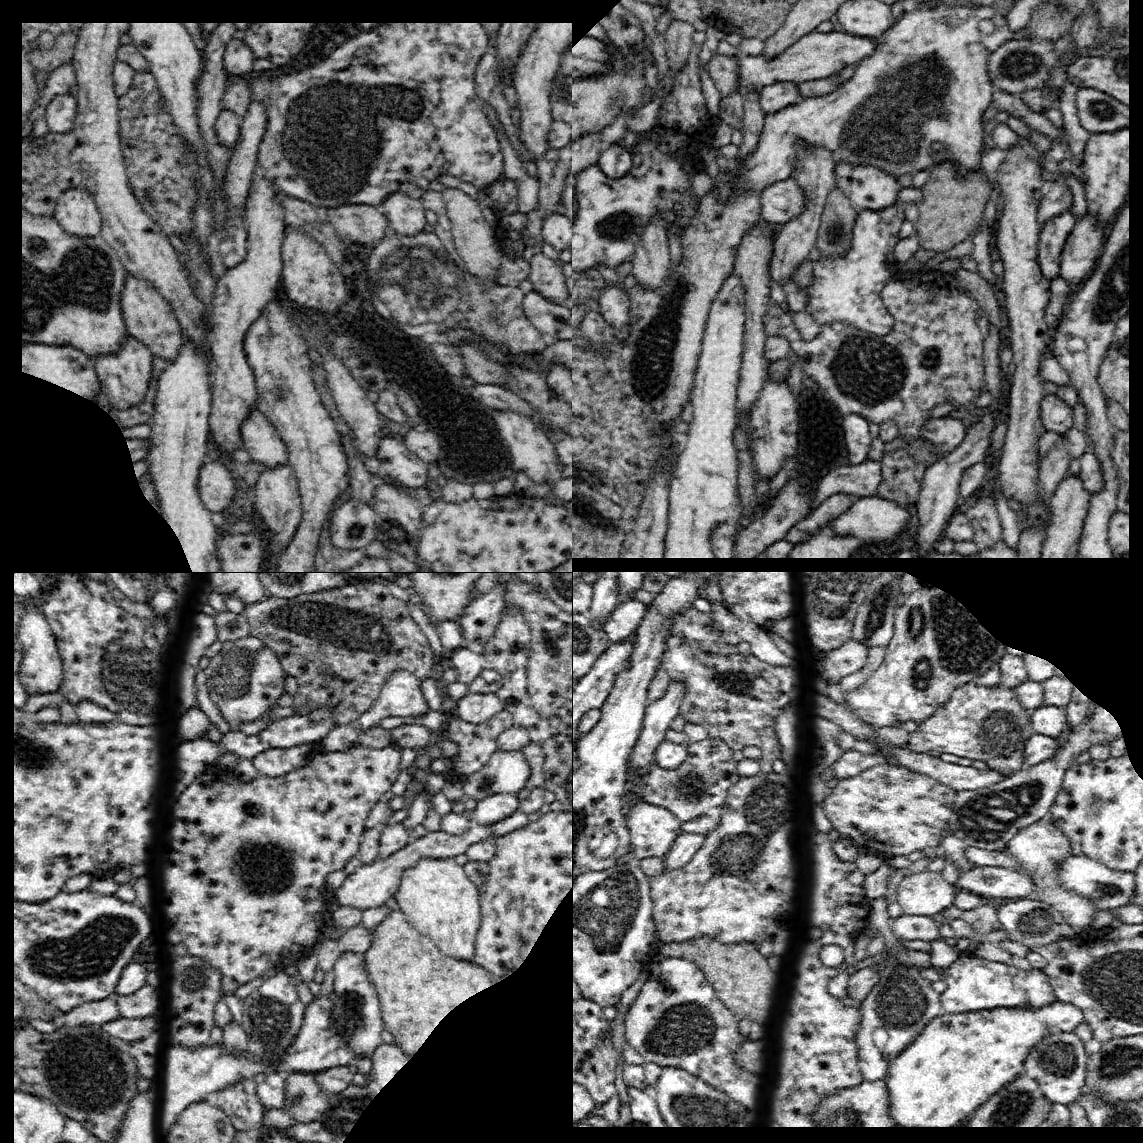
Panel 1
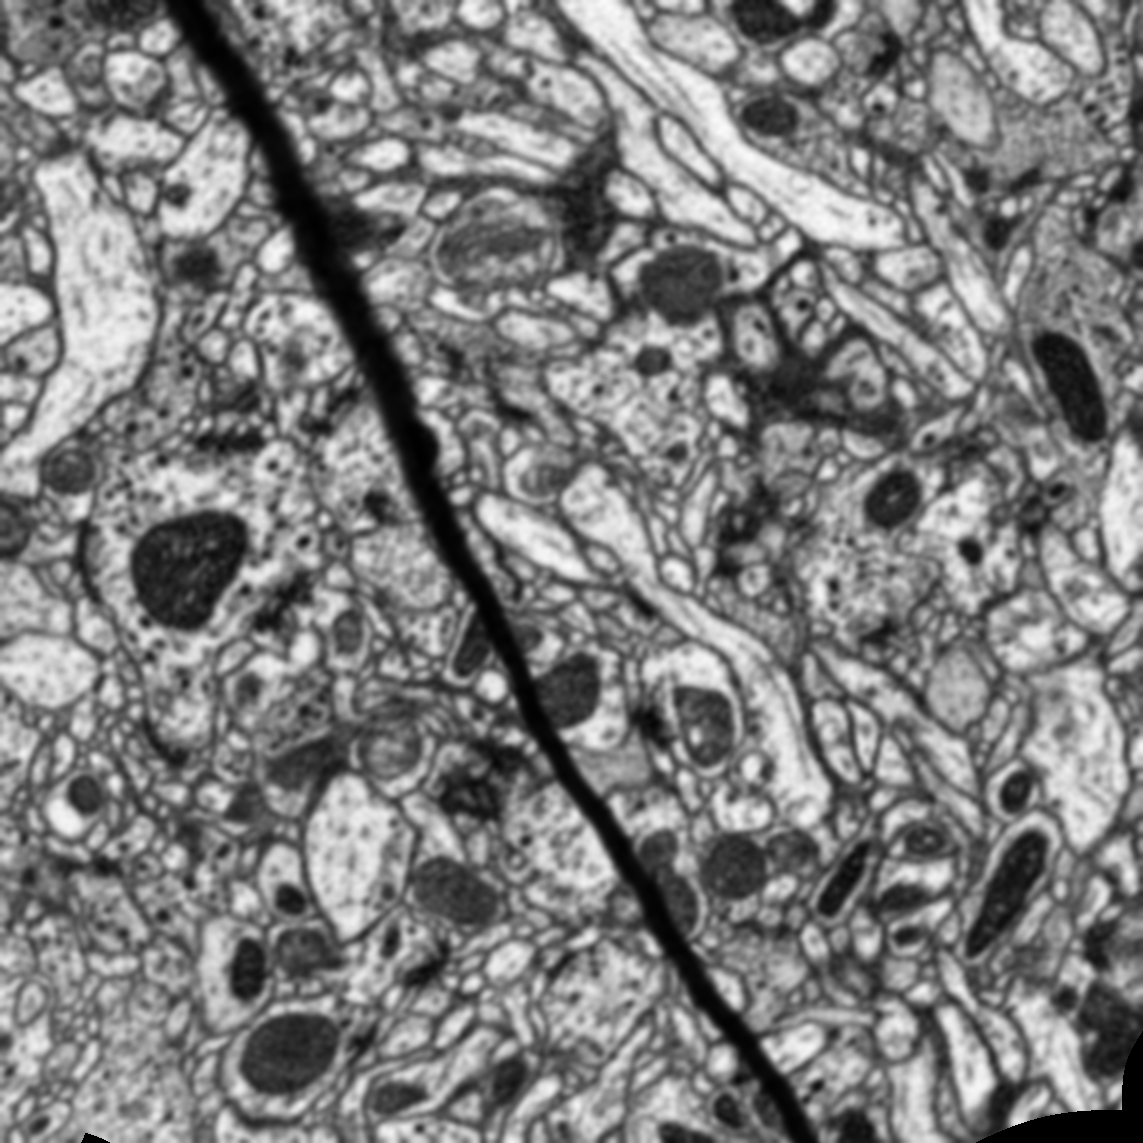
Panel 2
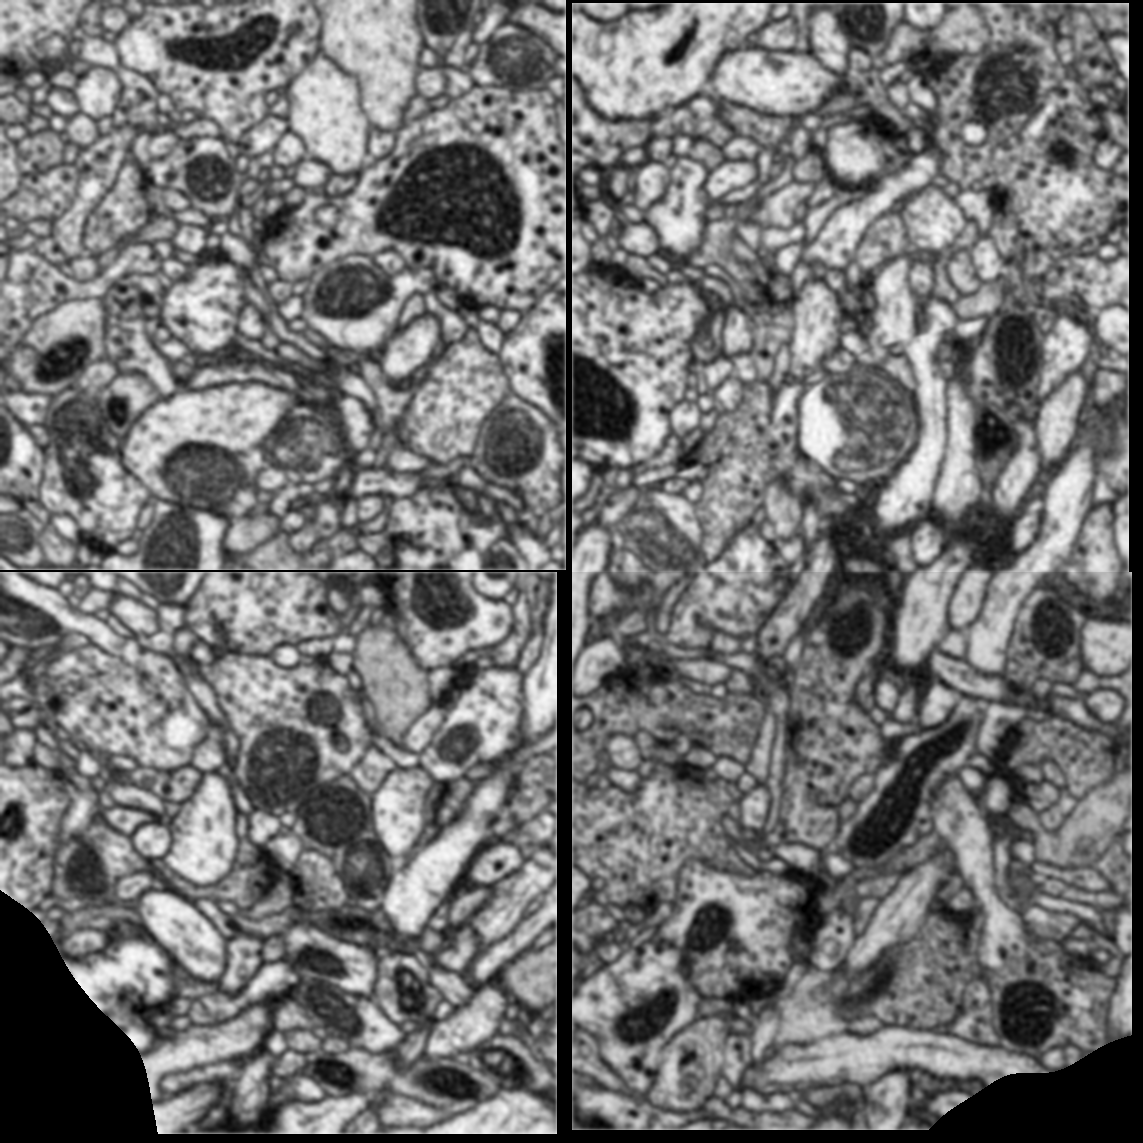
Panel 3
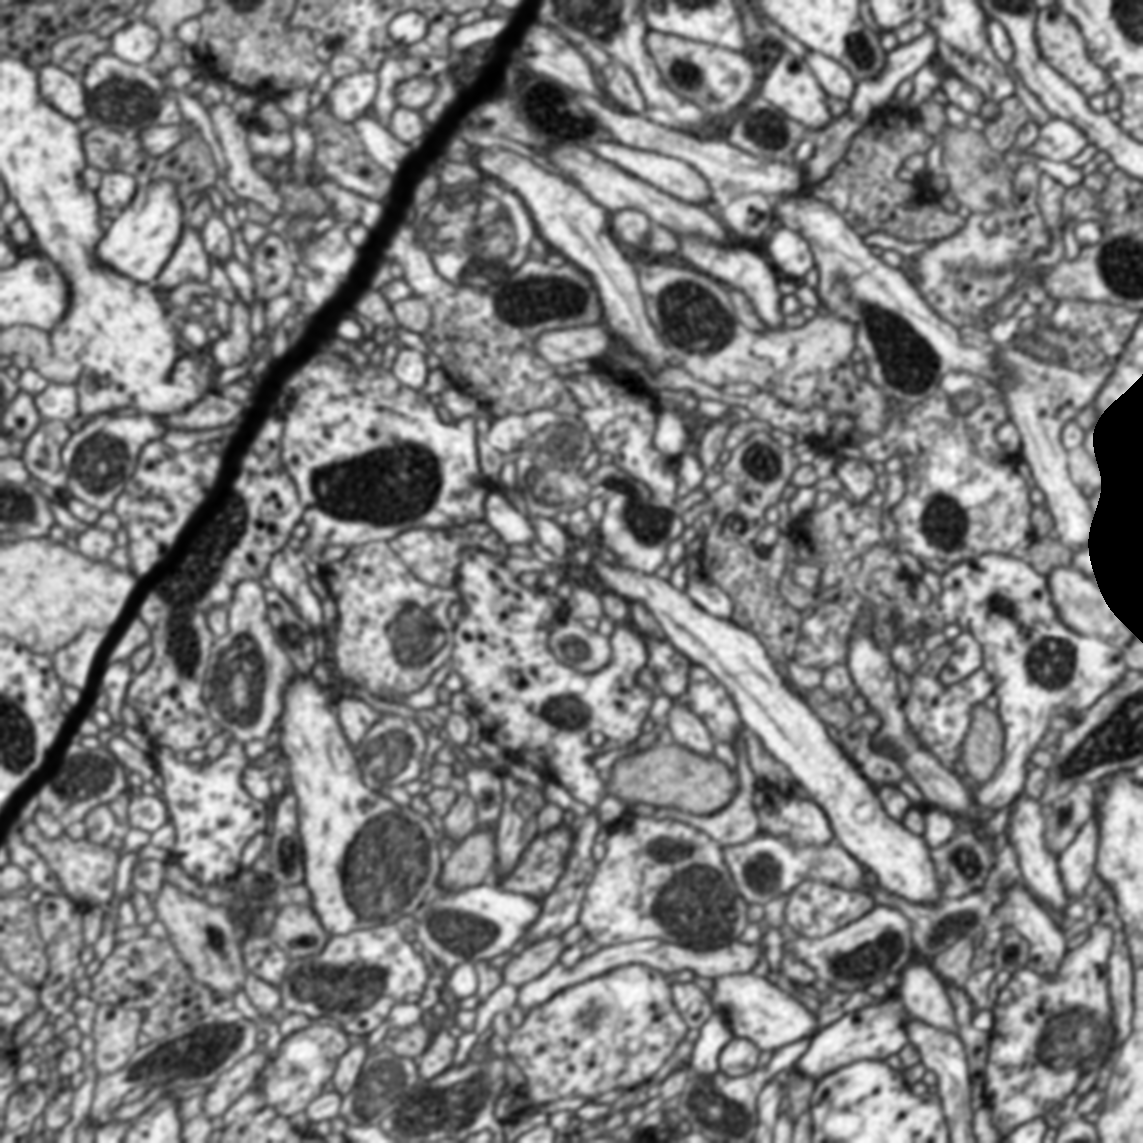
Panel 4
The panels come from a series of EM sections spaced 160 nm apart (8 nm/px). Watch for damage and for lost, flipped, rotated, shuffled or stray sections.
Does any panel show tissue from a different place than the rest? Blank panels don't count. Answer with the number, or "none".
none

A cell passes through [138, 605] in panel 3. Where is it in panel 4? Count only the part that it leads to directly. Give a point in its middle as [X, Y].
[531, 964]

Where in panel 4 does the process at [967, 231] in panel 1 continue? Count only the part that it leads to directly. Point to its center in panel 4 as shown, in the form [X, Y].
[983, 749]

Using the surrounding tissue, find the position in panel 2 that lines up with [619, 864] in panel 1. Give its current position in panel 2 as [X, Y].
[728, 767]

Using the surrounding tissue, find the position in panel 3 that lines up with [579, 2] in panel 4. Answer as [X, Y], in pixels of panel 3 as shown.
[1111, 450]

